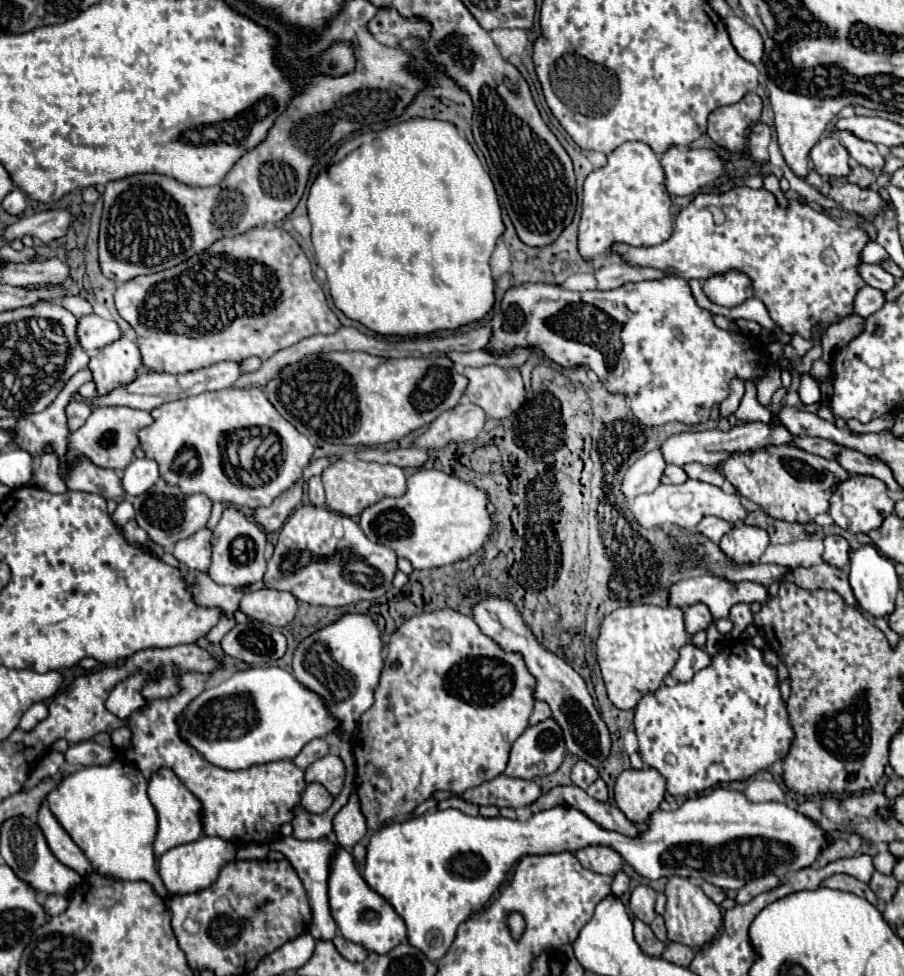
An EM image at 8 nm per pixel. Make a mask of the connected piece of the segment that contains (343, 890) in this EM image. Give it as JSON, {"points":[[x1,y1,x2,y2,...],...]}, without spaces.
{"points":[[339,846,331,858,329,904,331,904,331,914,339,926,339,932,347,940,361,944,369,952,389,954,395,946,399,946,407,938,407,928,403,918,399,918,399,914,393,910,393,906,385,898,381,898,367,886,367,882,359,876,355,868,353,856]]}

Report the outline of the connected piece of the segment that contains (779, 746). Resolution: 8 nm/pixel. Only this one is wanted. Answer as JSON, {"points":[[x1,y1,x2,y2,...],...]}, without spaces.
{"points":[[735,642,721,648,711,664,699,670,689,682,673,688,661,686,645,694,635,708,635,734,639,738,639,756,649,768,661,772,667,780,667,792,673,796,699,794,719,782,743,782,753,774,767,770,773,762,783,760,795,732,789,722,787,704,781,698,777,670,763,660,763,652,751,642]]}

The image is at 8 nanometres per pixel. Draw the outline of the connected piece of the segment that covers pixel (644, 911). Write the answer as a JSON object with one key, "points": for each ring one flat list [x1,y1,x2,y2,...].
{"points":[[639,884,633,892,631,892,631,902,629,902,629,910,635,918,643,920,645,924,651,924,655,920,655,896,657,892,645,884]]}

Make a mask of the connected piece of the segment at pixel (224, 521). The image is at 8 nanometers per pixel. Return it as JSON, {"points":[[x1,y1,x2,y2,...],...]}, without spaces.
{"points":[[225,506,223,516,215,526,213,538,211,538,211,548,213,548,211,568,209,568,211,580,225,586,243,586,243,584,253,584,263,580,265,544,267,544,265,530,251,516,245,516,235,506]]}

